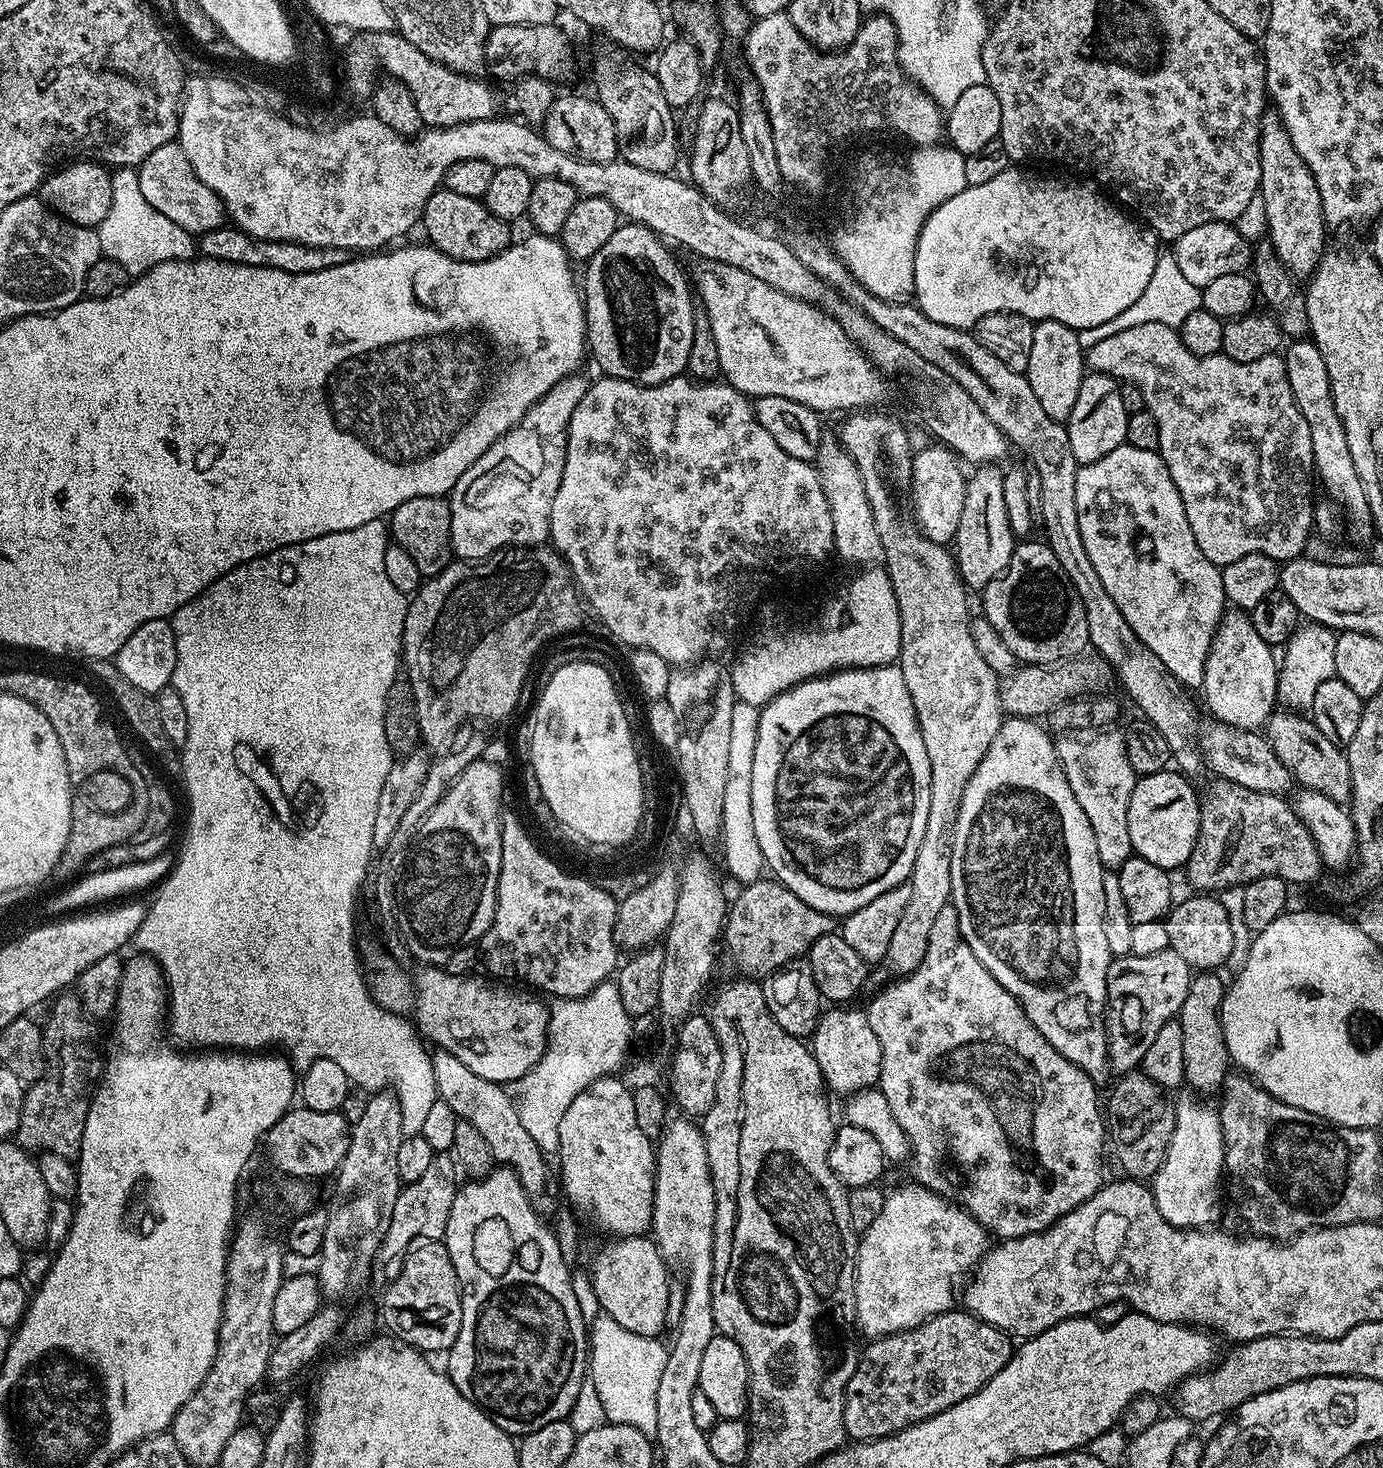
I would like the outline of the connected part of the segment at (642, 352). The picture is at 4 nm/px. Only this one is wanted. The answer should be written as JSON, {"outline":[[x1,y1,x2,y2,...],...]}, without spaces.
{"outline":[[624,222,587,261,585,268,588,269,582,283,586,344,591,359,592,356,596,359,605,377,629,380,635,384,661,384,663,380,672,380,685,371,692,340,694,300,680,289,684,280,676,276,676,264,664,247,665,241,645,224]]}

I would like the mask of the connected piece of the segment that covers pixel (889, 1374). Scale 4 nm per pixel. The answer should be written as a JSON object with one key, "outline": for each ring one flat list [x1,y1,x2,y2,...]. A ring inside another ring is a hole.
{"outline":[[967,1310,943,1312,916,1328,873,1339,869,1344,872,1345,865,1350,864,1357,857,1359,854,1374,844,1391,844,1431,852,1442,892,1436,911,1424,942,1414,942,1410,962,1402,962,1398,970,1398,970,1394,986,1386,986,1382,1010,1362,1014,1351,1014,1340,1009,1333,982,1322]]}

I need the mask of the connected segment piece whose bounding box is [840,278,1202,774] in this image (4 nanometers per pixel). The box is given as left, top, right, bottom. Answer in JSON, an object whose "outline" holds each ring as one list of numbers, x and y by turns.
{"outline":[[844,278,840,288,844,291,845,298,853,300,865,312,863,315,878,326,882,326,882,330,886,330,886,334,898,338,898,342,910,346,910,350,914,350,914,354,920,354,922,358,926,358,926,362,934,362,942,371,950,374,950,378,954,378,954,382,958,382,958,386,962,386,962,390,966,390,966,394,970,394,970,398,974,398,974,402,978,402,978,407,986,414,986,418,990,418,990,422,994,422,994,426,998,426,998,430,1002,430,1009,445,1016,447,1017,444,1028,455,1028,460,1032,463,1037,478,1040,479,1038,520,1039,523,1040,520,1044,523,1045,537,1043,536,1043,539,1046,541,1048,549,1054,554,1054,558,1058,558,1062,570,1066,570,1074,590,1078,590,1078,598,1082,598,1082,606,1086,610,1088,644,1097,648,1093,649,1098,653,1100,659,1107,661,1113,668,1118,680,1120,676,1120,682,1128,691,1129,698,1140,707,1139,715,1143,719,1149,720,1154,726,1158,726,1158,730,1162,730,1162,738,1166,738,1166,742,1170,746,1175,767,1184,774,1193,774,1192,772,1198,771,1199,768,1201,770,1202,757,1198,751,1198,725,1196,726,1196,716,1192,713,1192,704,1184,697,1186,695,1185,689,1166,671,1158,654,1154,654,1154,650,1150,650,1150,646,1146,646,1142,642,1142,638,1138,638,1138,634,1134,634,1134,630,1130,630,1130,622,1126,622,1126,618,1122,618,1122,610,1118,610,1114,598,1110,598,1110,594,1106,594,1106,586,1102,586,1102,578,1098,578,1098,570,1094,570,1094,562,1090,562,1090,554,1086,554,1086,546,1082,546,1082,534,1078,530,1078,510,1074,498,1078,465,1073,451,1070,450,1067,427,1061,421,1050,418,1050,414,1046,414,1046,410,1042,410,1038,398,1034,398,1034,390,1030,390,1027,375,1010,370,1010,366,1006,366,1006,362,994,358,994,354,990,354,990,350,986,350,976,341,975,335,971,331,930,322,930,318,926,318,915,303,891,304,882,298,870,295,860,283,851,278]]}

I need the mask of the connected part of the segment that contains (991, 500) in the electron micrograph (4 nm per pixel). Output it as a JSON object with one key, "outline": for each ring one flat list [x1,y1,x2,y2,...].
{"outline":[[995,463,986,464,975,469,976,472,967,477,966,498,962,502,962,514,958,522,956,539,954,541,954,555,960,570,960,579,972,590,982,590,990,581,999,576,1010,562,1012,549,1016,547,1018,540,1010,530,1010,518,1006,518,1006,502,1002,498,1002,482,1006,478,1005,473,1000,473]]}

